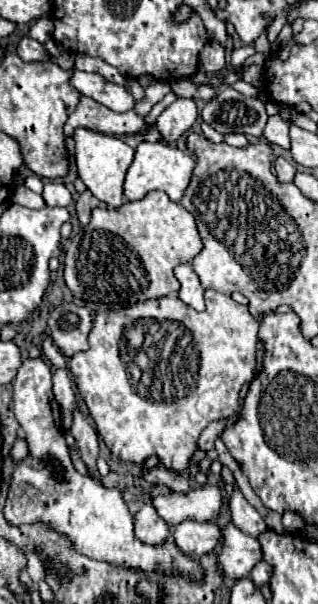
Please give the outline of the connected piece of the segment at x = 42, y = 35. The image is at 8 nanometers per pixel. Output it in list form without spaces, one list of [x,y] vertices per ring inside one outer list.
[[[41,17],[30,29],[30,36],[44,44],[53,33],[54,25],[51,18]]]

